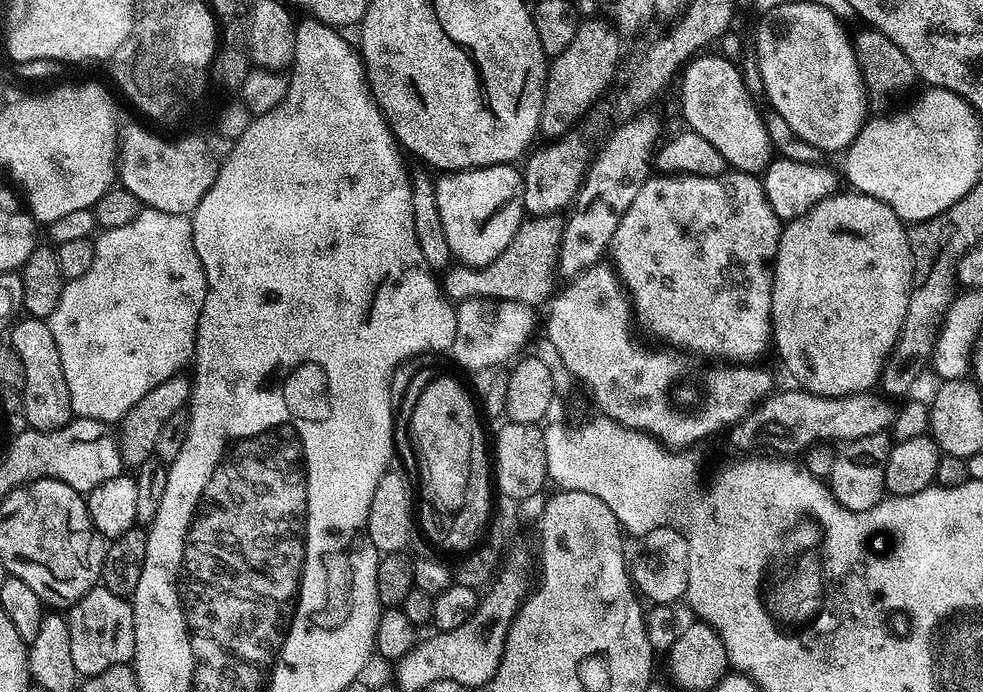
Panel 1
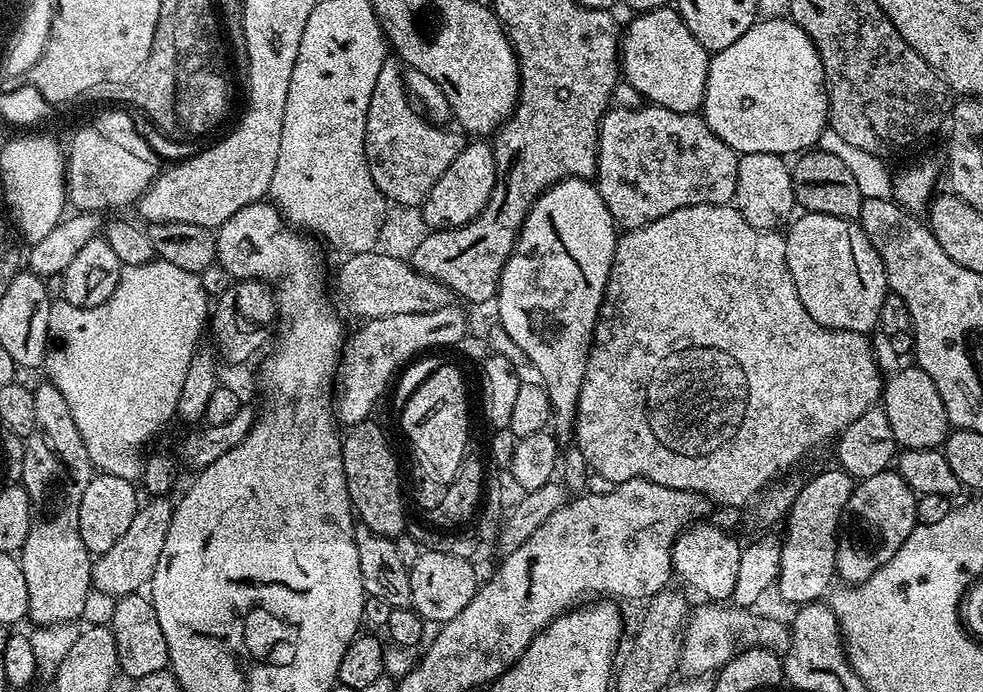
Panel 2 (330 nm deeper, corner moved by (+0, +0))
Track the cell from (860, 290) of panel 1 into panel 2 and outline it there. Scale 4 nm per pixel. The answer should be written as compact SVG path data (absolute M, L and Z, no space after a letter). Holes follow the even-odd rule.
M804 212L798 216L786 228L786 262L790 266L790 278L794 278L794 290L798 290L802 306L806 306L806 314L827 328L871 333L880 317L884 299L890 293L882 258L878 258L874 246L870 246L870 238L866 238L859 223L851 220L817 212Z

